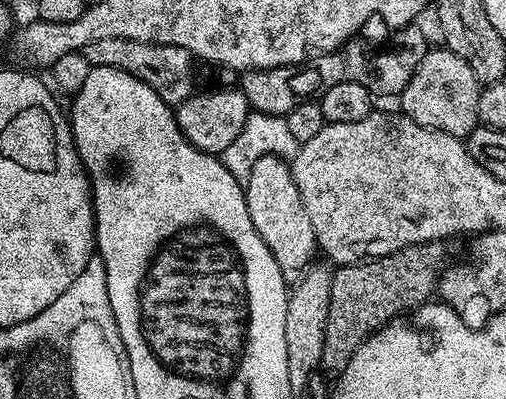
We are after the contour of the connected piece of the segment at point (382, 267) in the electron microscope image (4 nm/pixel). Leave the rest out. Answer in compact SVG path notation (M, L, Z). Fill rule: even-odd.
M424 242L421 246L407 246L398 252L394 252L390 256L382 256L381 258L370 258L366 262L351 262L348 266L337 265L332 270L332 283L330 284L330 316L326 316L326 344L322 348L322 360L320 361L320 370L323 371L329 379L335 380L339 378L342 372L346 372L346 364L350 364L350 356L354 356L354 352L358 352L358 348L368 339L369 334L374 330L379 330L381 326L387 326L389 322L399 319L405 312L411 312L418 306L424 305L433 297L434 291L438 286L438 279L445 267L444 262L444 242Z

